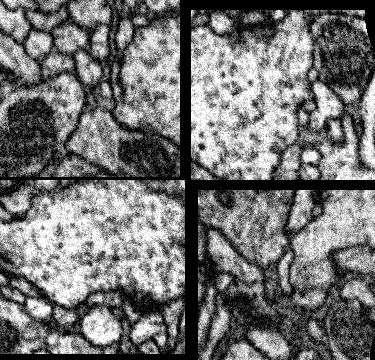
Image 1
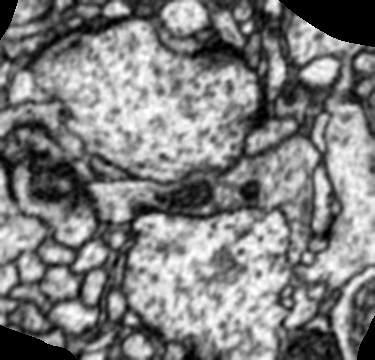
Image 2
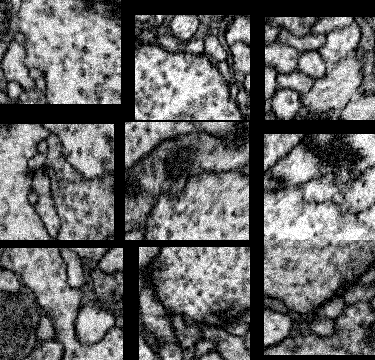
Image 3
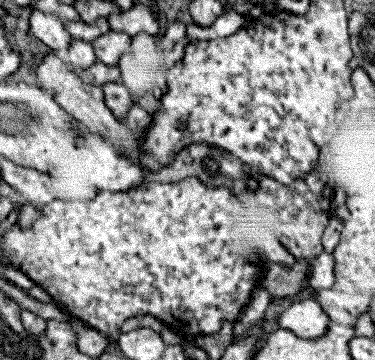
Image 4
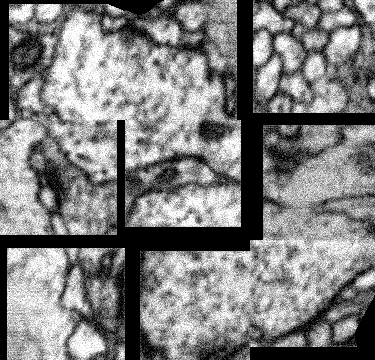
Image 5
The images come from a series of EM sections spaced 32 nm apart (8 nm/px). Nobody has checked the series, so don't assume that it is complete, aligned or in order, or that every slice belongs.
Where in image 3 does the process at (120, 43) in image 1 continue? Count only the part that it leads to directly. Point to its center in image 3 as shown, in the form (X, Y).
(211, 44)

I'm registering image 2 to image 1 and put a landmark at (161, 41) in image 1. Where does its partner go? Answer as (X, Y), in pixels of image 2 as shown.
(151, 304)

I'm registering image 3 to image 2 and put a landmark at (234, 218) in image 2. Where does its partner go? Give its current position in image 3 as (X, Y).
(135, 148)

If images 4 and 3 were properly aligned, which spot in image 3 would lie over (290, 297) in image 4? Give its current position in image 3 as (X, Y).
(105, 299)

